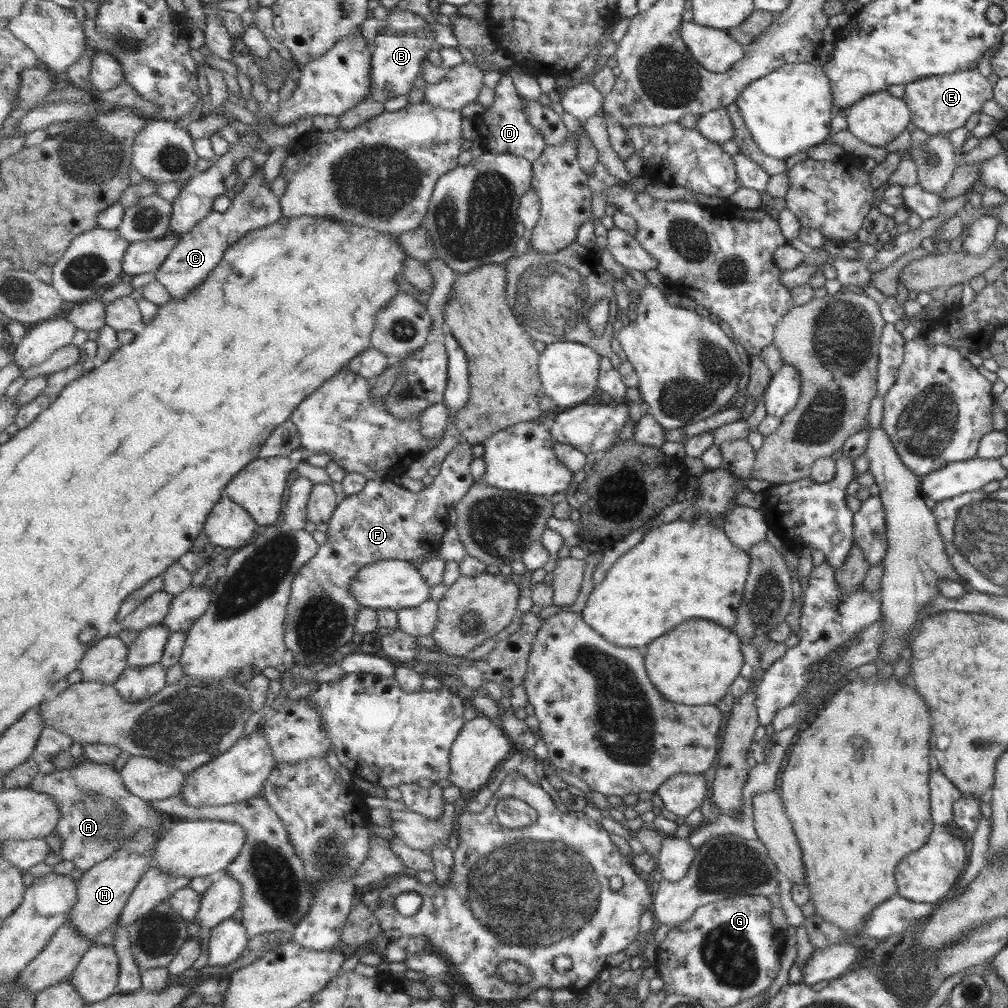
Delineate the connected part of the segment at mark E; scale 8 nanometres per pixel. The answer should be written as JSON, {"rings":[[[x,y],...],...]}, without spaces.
{"rings":[[[973,69],[952,74],[926,76],[916,82],[905,84],[905,93],[901,99],[910,109],[912,124],[924,130],[926,134],[938,136],[938,134],[950,133],[955,128],[964,127],[966,120],[972,114],[980,113],[984,102],[992,98],[993,87],[988,77]]]}

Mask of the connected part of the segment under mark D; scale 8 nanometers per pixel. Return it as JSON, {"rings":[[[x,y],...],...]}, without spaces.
{"rings":[[[503,74],[495,90],[495,101],[476,120],[477,124],[482,123],[487,127],[487,150],[492,153],[523,156],[533,162],[543,158],[549,144],[544,133],[530,121],[530,115],[526,111],[526,98],[518,90],[514,77],[511,74]]]}

